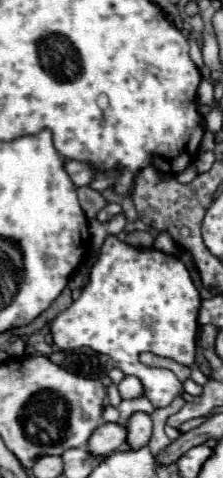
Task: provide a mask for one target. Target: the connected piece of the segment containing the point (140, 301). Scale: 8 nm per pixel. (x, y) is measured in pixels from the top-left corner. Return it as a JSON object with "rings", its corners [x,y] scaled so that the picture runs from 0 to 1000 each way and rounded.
{"rings":[[[489,492],[444,521],[444,542],[408,563],[399,592],[372,600],[363,621],[238,667],[238,722],[274,734],[408,726],[435,738],[489,743],[561,785],[632,793],[650,831],[668,831],[695,851],[740,851],[821,822],[821,801],[758,772],[641,764],[623,738],[677,734],[794,759],[865,764],[892,646],[892,609],[812,542],[695,517],[570,513],[516,492]]]}

